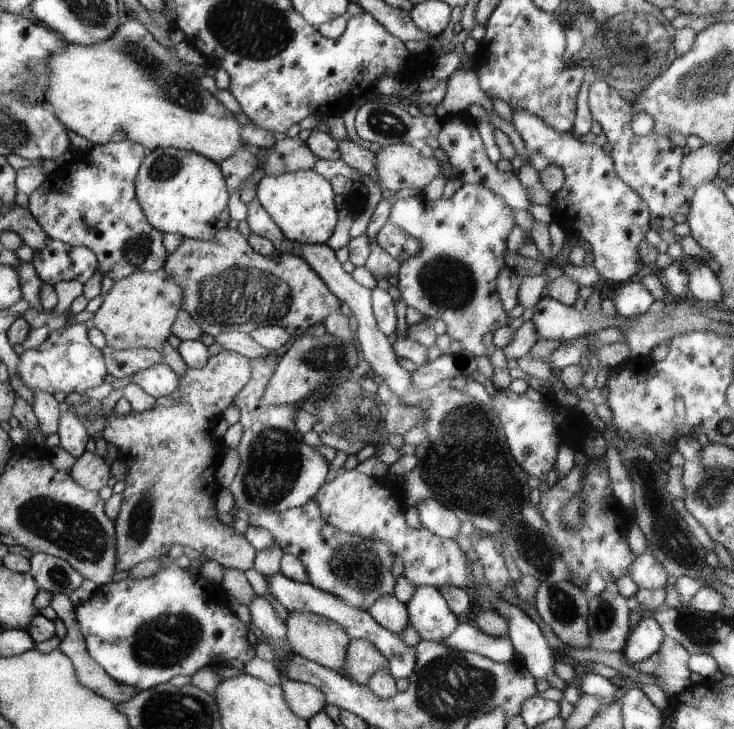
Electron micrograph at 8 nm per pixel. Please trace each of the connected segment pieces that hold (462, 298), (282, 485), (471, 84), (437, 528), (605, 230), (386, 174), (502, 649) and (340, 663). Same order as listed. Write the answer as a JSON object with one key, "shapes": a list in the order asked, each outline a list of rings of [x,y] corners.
{"shapes":[[[[463,184],[456,192],[454,192],[451,198],[440,197],[434,201],[427,201],[423,194],[407,197],[405,199],[396,199],[393,202],[393,207],[388,215],[388,223],[392,223],[394,226],[403,228],[408,234],[413,237],[419,238],[421,242],[421,251],[412,258],[409,258],[406,262],[400,265],[397,272],[398,288],[402,297],[402,300],[406,302],[407,306],[416,308],[418,312],[421,312],[426,318],[433,321],[440,318],[447,326],[447,335],[454,341],[458,340],[462,348],[468,351],[472,356],[476,357],[476,360],[481,356],[492,356],[496,352],[496,346],[493,343],[493,336],[500,327],[508,325],[508,316],[502,308],[502,302],[498,298],[498,292],[496,292],[496,274],[498,270],[504,266],[504,250],[506,250],[506,238],[514,226],[515,213],[512,212],[511,205],[507,203],[499,194],[493,193],[490,189],[487,189],[484,185],[476,184]]],[[[255,358],[252,361],[252,376],[247,386],[234,398],[241,409],[239,423],[243,428],[237,446],[241,458],[239,471],[229,489],[234,496],[237,510],[254,513],[273,513],[302,507],[318,494],[326,483],[328,464],[310,446],[302,442],[302,434],[296,432],[294,408],[288,405],[268,405],[263,400],[266,388],[275,374],[277,358]]],[[[460,69],[451,75],[446,88],[444,100],[435,108],[435,113],[441,120],[460,112],[476,103],[487,109],[493,104],[488,95],[481,90],[474,69]]],[[[432,499],[421,500],[416,505],[422,527],[447,539],[456,538],[462,522],[449,508]]],[[[512,109],[512,112],[511,122],[524,141],[528,162],[538,172],[548,165],[564,171],[564,184],[553,194],[549,203],[552,222],[561,226],[566,236],[587,244],[594,256],[592,266],[602,280],[611,285],[630,281],[642,268],[638,244],[642,243],[644,234],[650,228],[647,201],[618,175],[612,156],[598,144],[583,143],[570,131],[558,132],[527,110]]],[[[388,145],[375,155],[382,190],[410,187],[418,188],[423,193],[423,188],[442,175],[440,162],[435,157],[423,155],[418,145]]],[[[466,622],[459,624],[444,642],[457,651],[478,653],[497,663],[510,663],[517,655],[508,635],[492,636]]],[[[289,613],[285,625],[289,646],[296,655],[317,662],[324,668],[332,669],[343,677],[347,676],[347,648],[350,646],[351,637],[343,625],[312,613]]]]}

